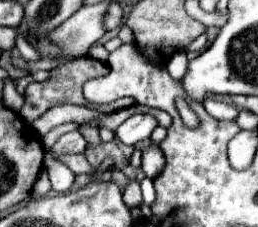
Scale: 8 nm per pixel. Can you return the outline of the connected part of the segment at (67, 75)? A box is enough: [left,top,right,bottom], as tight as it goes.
[19,58,109,122]

